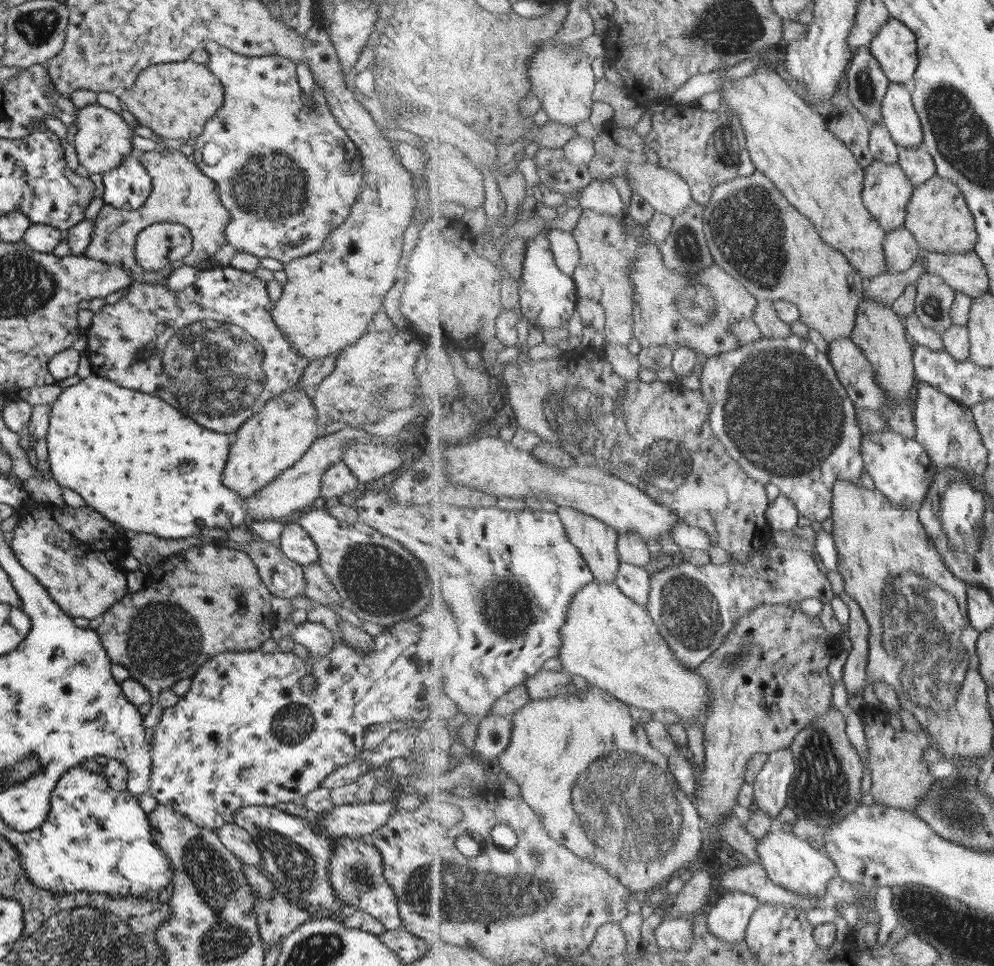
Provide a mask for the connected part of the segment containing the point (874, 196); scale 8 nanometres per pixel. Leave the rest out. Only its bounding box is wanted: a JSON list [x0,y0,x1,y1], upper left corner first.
[863,160,914,233]

